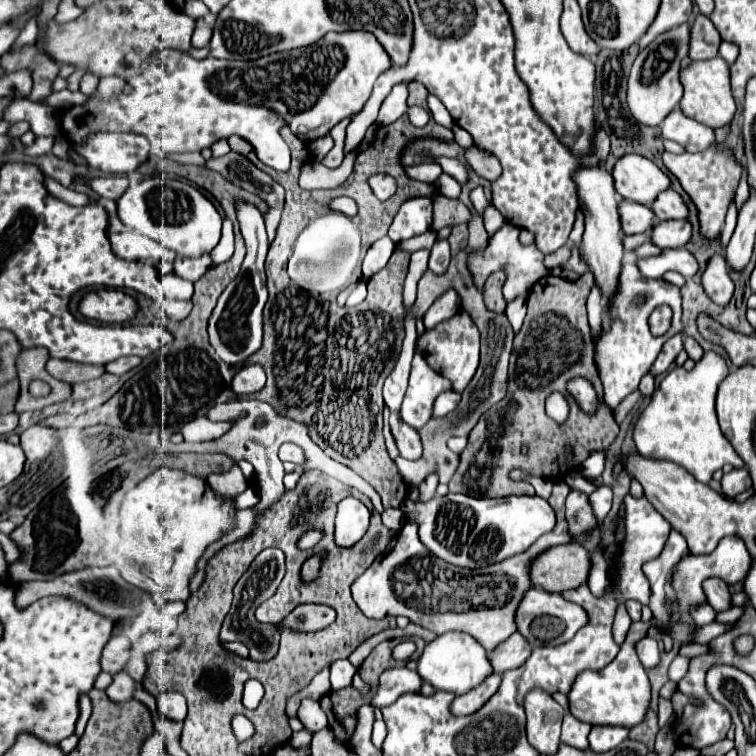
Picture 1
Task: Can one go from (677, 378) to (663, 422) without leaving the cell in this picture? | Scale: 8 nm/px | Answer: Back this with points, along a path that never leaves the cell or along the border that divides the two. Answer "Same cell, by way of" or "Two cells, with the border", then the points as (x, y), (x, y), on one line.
Same cell, by way of (671, 400)

